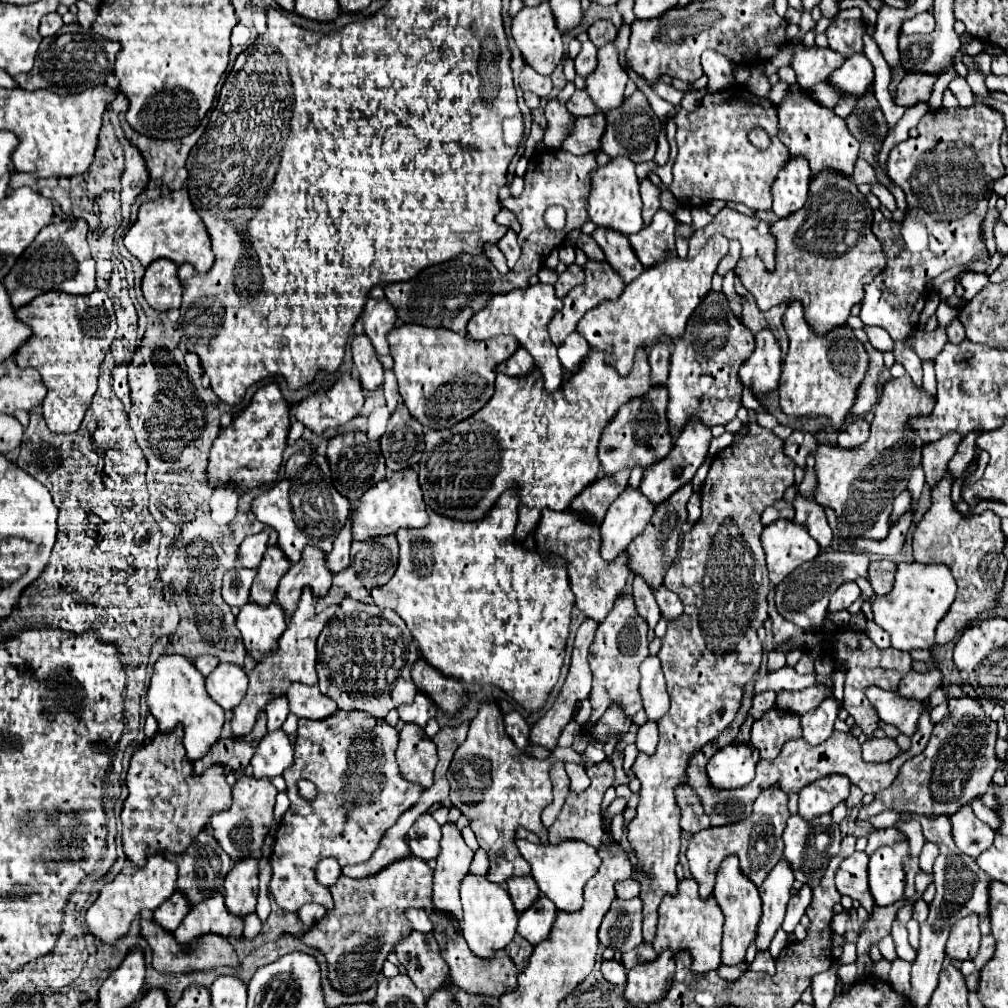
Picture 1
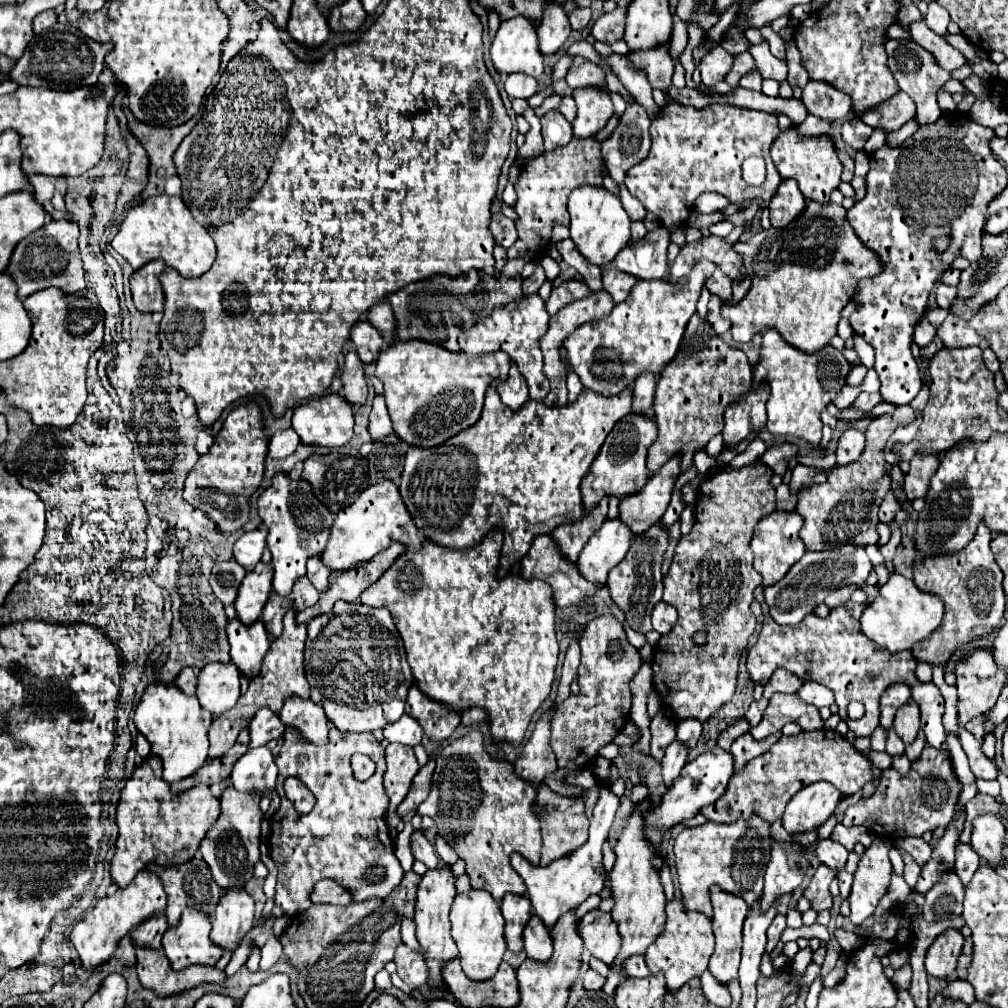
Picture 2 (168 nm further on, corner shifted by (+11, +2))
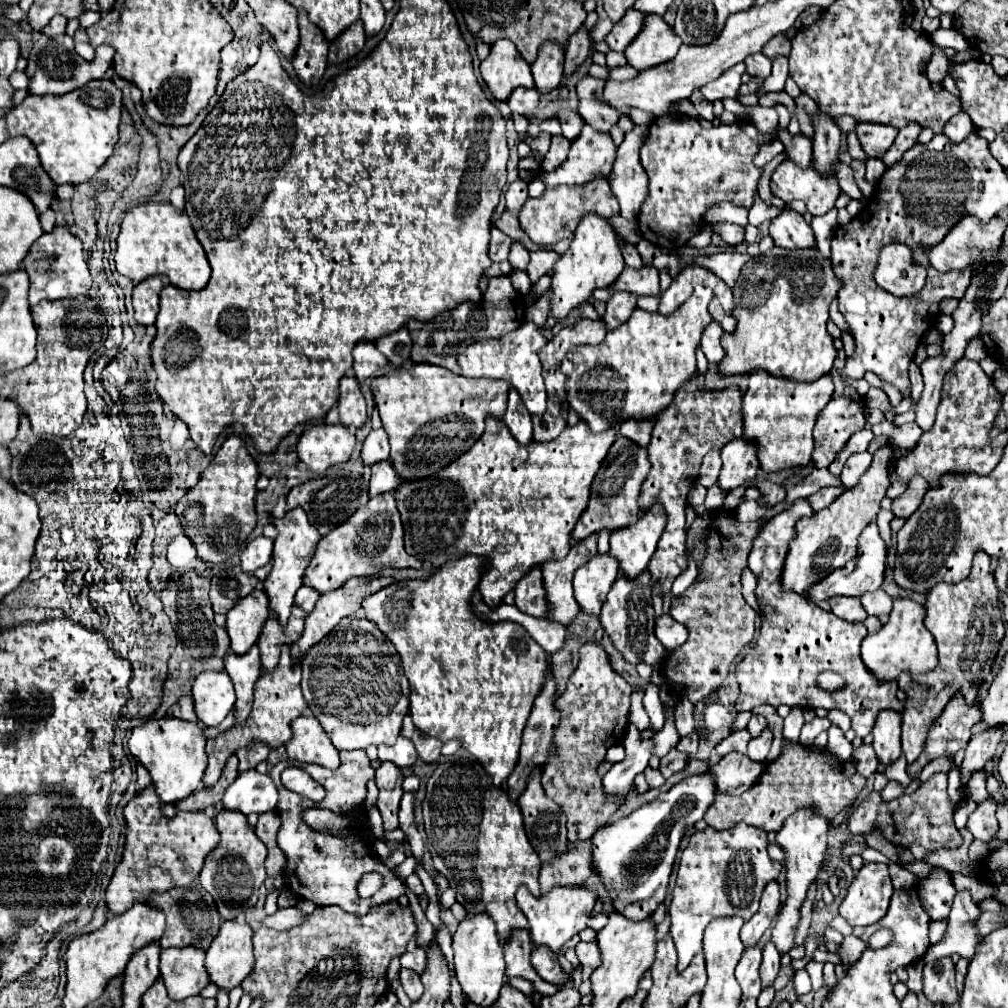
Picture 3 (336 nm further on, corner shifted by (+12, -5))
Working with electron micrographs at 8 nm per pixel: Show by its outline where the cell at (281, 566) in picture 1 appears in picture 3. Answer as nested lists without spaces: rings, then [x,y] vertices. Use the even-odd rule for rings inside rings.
[[[253,590],[235,608],[227,612],[227,634],[231,638],[231,652],[245,654],[259,638],[263,624],[269,618],[269,602],[263,590]]]

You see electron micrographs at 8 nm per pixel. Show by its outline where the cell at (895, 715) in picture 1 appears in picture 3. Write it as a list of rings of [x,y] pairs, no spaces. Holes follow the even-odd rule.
[[[975,554],[971,576],[959,584],[937,584],[927,594],[925,626],[937,640],[939,664],[929,674],[901,674],[899,684],[907,688],[903,710],[903,754],[907,762],[915,762],[923,752],[931,724],[941,716],[947,702],[961,692],[965,702],[971,704],[979,698],[979,686],[991,676],[997,658],[1005,624],[999,610],[999,592],[991,574],[991,560],[987,554]]]

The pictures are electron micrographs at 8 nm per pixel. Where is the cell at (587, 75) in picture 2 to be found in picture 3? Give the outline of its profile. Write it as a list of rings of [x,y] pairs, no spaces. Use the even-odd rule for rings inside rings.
[[[585,76],[577,84],[579,114],[581,114],[583,122],[593,126],[595,130],[609,134],[609,130],[617,124],[619,114],[617,114],[615,108],[611,108],[609,104],[599,100],[601,94],[603,94],[603,86],[605,86],[605,80],[599,80],[599,78],[593,78],[593,76]]]

